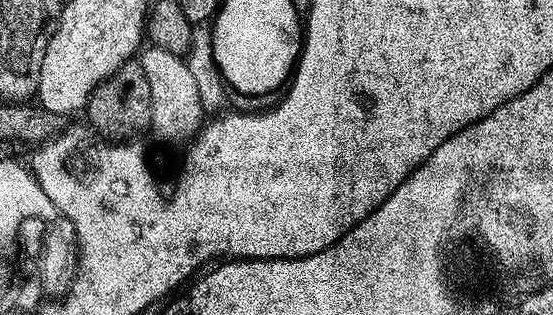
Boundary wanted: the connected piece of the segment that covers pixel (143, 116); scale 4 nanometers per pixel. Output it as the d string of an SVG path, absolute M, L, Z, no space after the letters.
M131 59L116 70L104 83L92 91L84 110L89 128L99 137L114 143L134 139L137 133L147 132L152 119L152 87L148 87L148 75L144 75L141 60Z

